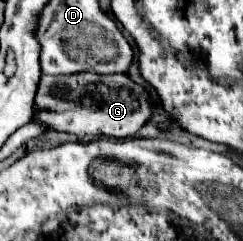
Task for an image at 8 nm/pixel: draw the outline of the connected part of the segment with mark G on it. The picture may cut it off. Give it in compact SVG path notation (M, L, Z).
M75 73L75 75L41 75L37 93L37 121L49 129L75 133L75 135L107 135L125 139L147 123L153 113L153 103L147 91L133 83L127 75L99 75L99 73Z

